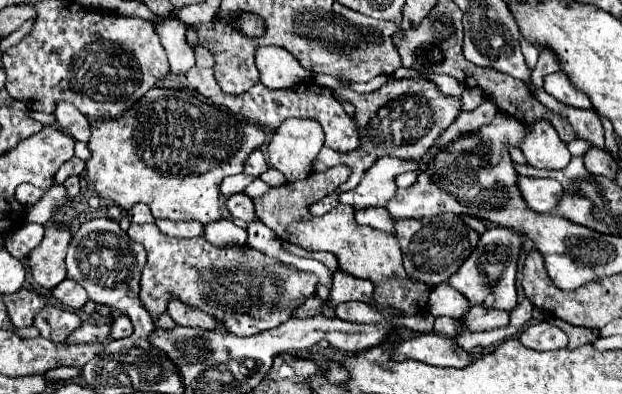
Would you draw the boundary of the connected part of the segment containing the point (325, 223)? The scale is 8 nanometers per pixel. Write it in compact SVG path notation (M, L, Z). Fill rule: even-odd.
M335 166L321 174L311 174L303 182L297 184L283 184L279 188L271 188L265 194L253 198L255 214L263 224L267 224L281 240L291 242L305 250L325 250L333 252L339 260L339 270L345 274L351 274L355 278L365 278L375 284L375 304L389 306L397 310L401 316L413 316L427 310L427 296L429 290L427 284L411 280L407 276L403 262L401 262L401 250L399 240L395 234L379 232L371 226L359 226L353 218L355 210L351 206L335 206L325 216L313 216L309 212L309 206L329 192L333 192L341 182L347 180L349 168L347 166Z

